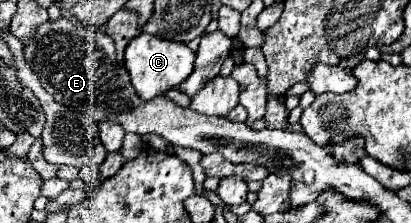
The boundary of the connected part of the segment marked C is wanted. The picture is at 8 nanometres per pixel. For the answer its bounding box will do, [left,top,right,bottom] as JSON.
[124,32,194,100]

